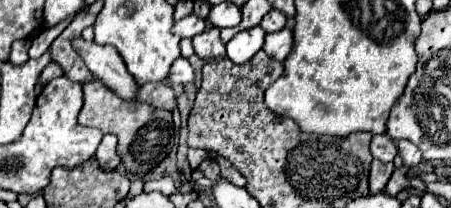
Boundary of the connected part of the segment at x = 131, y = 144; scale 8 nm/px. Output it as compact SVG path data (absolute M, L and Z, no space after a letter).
M98 80L82 82L82 90L84 90L84 106L78 114L78 124L100 128L104 134L114 134L118 138L116 150L120 154L120 162L126 168L130 180L144 178L170 154L176 136L170 112L152 108L148 104L124 102Z

